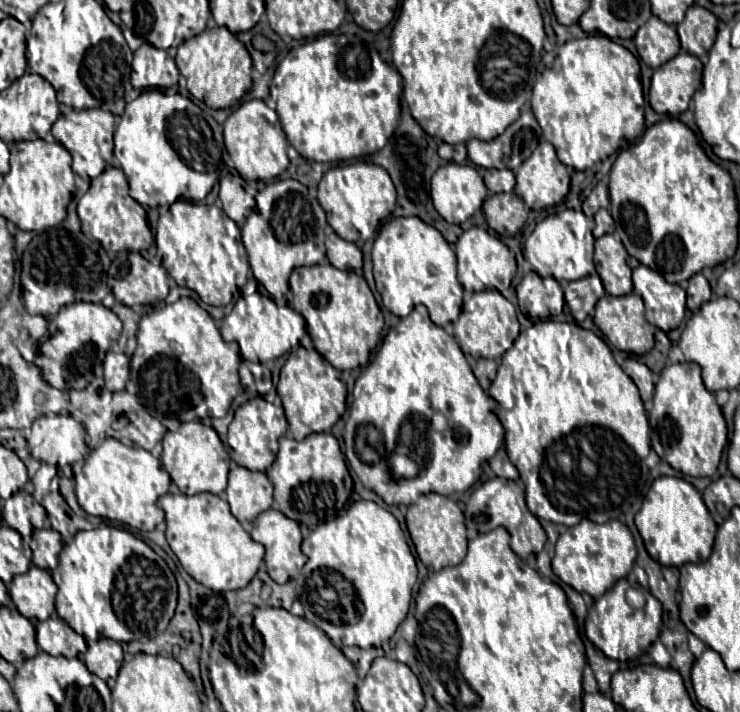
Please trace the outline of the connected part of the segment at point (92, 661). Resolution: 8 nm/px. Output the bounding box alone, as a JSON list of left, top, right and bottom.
[84,639,122,681]

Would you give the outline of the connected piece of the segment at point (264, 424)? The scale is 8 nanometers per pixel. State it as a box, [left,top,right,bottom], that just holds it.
[228,397,288,471]

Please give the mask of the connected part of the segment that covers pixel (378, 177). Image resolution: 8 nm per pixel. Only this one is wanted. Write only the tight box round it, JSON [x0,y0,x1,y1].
[318,163,396,243]

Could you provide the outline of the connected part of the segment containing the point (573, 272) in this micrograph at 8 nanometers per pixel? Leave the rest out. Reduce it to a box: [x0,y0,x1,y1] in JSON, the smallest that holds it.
[526,209,596,283]

